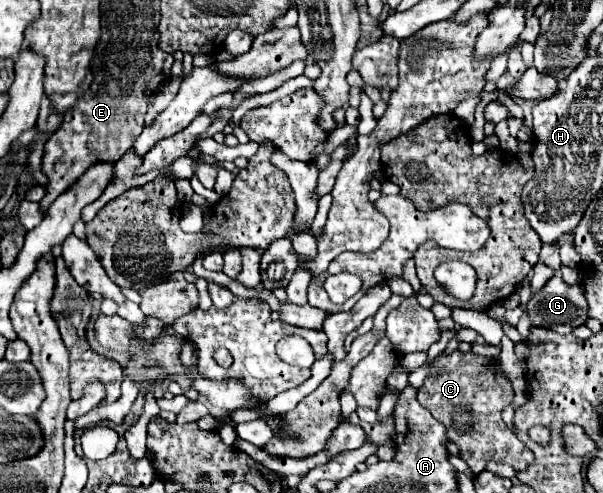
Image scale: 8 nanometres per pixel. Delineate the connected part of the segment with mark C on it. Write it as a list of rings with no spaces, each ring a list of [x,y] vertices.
[[[459,350],[439,354],[425,378],[425,384],[417,392],[417,400],[445,426],[447,438],[459,448],[459,458],[467,462],[475,476],[485,470],[489,460],[505,462],[517,472],[525,470],[533,462],[533,454],[501,418],[503,408],[513,400],[513,388],[497,360],[489,360],[473,352],[463,354]]]

